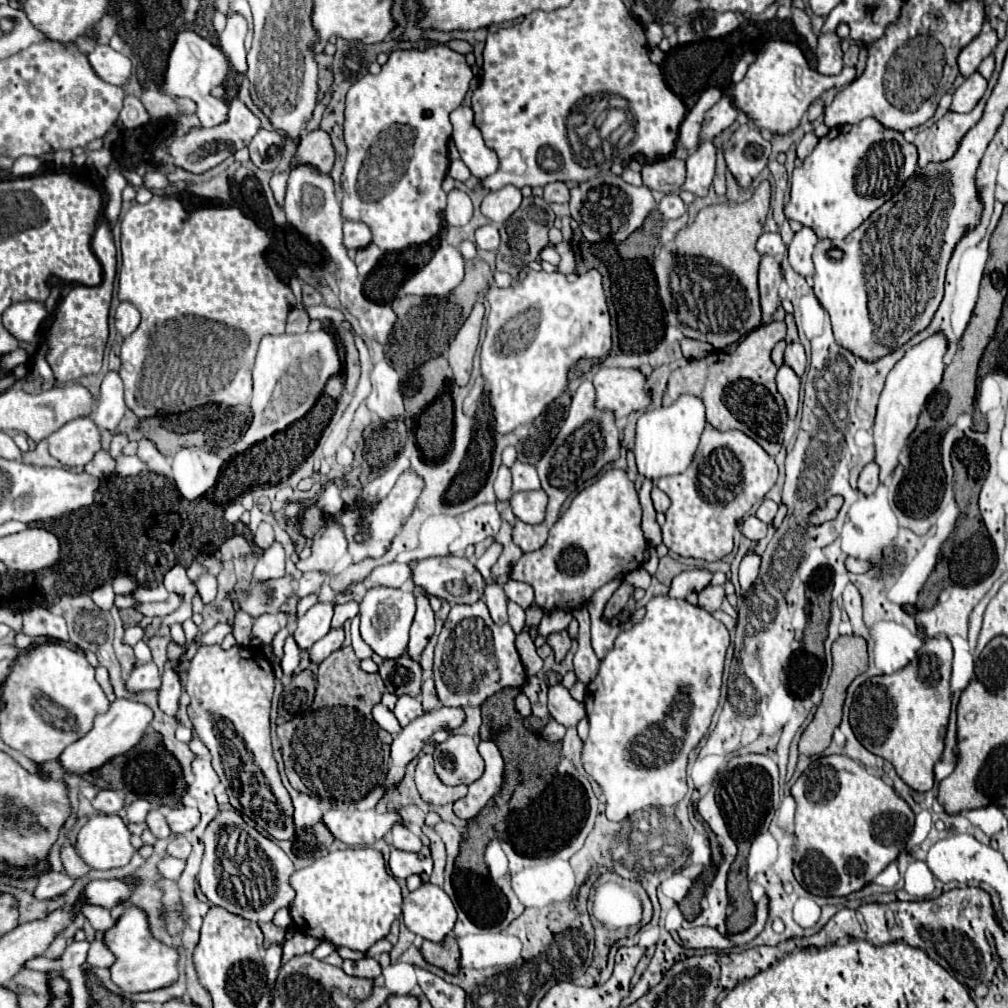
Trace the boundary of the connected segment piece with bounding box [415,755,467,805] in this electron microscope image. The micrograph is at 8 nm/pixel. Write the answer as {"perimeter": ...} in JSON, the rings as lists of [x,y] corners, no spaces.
{"perimeter":[[[421,755],[417,769],[415,769],[415,783],[419,789],[419,795],[423,801],[431,803],[431,805],[447,805],[447,803],[455,803],[457,799],[467,795],[467,787],[465,785],[457,785],[457,787],[447,787],[439,781],[439,777],[433,771],[433,759],[431,755]]]}

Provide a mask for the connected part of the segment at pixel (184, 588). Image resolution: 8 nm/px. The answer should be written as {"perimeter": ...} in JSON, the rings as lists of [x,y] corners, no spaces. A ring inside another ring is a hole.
{"perimeter":[[[173,565],[165,577],[163,577],[163,585],[167,591],[175,591],[179,595],[183,595],[183,605],[175,611],[177,621],[185,621],[189,617],[189,609],[191,609],[191,597],[197,593],[195,585],[187,579],[185,575],[185,567],[183,565]]]}

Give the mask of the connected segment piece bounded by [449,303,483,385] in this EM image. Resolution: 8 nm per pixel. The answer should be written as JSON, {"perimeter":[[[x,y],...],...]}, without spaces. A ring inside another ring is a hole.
{"perimeter":[[[475,303],[469,319],[463,323],[453,343],[449,345],[449,365],[453,369],[457,385],[467,385],[469,381],[473,355],[479,343],[481,321],[483,321],[483,303]]]}

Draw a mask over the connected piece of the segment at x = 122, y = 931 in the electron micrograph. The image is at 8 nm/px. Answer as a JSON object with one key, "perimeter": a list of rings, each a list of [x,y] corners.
{"perimeter":[[[127,907],[125,913],[117,919],[117,923],[105,931],[105,945],[115,953],[117,961],[111,967],[111,979],[115,985],[119,985],[123,991],[139,993],[139,991],[155,991],[169,987],[177,981],[177,961],[179,953],[173,947],[163,945],[149,933],[147,917],[137,907]]]}

